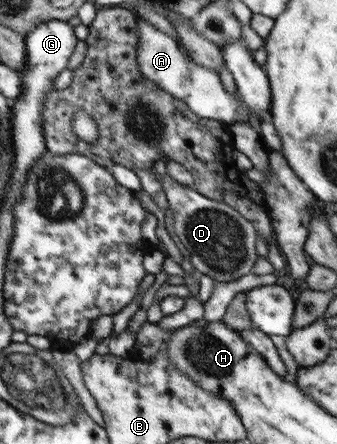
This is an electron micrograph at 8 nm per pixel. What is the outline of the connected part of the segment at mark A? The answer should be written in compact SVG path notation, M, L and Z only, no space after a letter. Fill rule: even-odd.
M137 17L139 44L137 45L137 61L141 73L150 82L156 83L167 93L184 101L191 112L202 119L223 121L232 124L239 120L238 101L236 95L230 95L224 89L220 75L214 70L196 64L179 49L177 42L165 32Z

